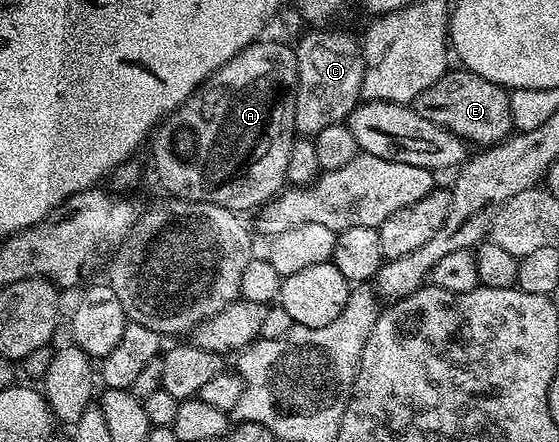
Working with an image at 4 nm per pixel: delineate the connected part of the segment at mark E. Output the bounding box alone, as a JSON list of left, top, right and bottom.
[416,68,513,148]

